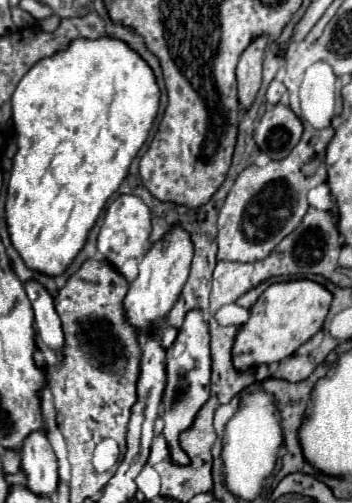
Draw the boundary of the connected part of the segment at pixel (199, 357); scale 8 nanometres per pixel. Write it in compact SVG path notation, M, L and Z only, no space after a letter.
M191 309L185 315L185 321L179 329L175 343L167 349L167 387L163 393L163 407L165 407L165 427L163 435L171 449L171 459L179 465L187 465L189 457L179 447L179 433L189 429L197 411L209 399L209 381L211 377L211 349L209 349L209 327L201 309Z

